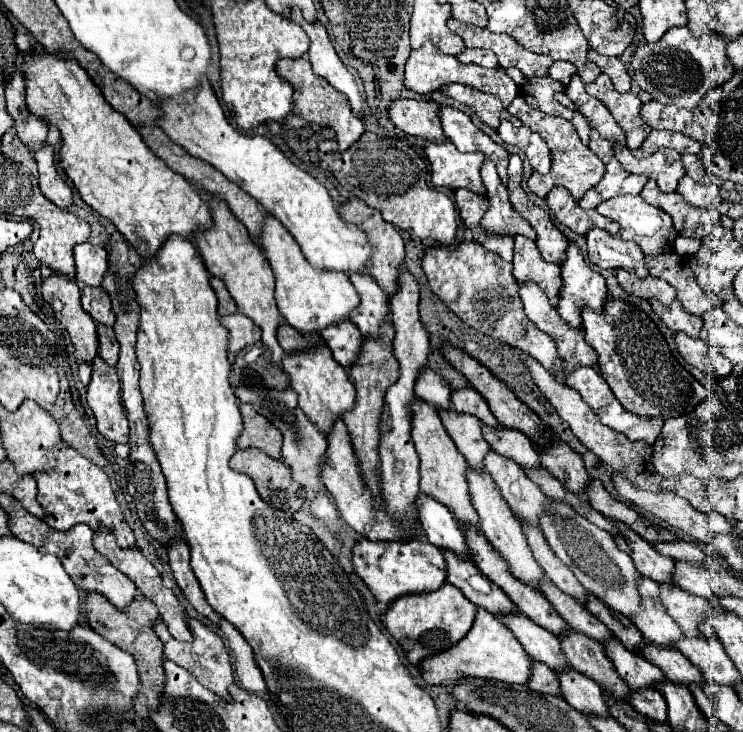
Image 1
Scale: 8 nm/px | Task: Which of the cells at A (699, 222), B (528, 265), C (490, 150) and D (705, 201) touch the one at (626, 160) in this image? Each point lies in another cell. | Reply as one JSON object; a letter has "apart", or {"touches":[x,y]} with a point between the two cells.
{"A":{"touches":[659,187]},"B":"apart","C":"apart","D":{"touches":[679,181]}}

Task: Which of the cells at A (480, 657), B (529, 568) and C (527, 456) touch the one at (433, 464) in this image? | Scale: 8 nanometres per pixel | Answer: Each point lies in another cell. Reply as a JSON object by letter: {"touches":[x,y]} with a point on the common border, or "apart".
{"A":"apart","B":{"touches":[470,498]},"C":"apart"}

